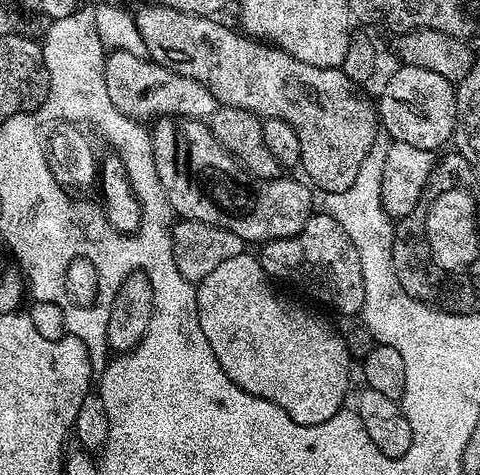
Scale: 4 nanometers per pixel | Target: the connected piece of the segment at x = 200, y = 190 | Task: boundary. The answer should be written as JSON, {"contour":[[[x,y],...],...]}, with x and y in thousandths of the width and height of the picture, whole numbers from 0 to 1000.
{"contour":[[[356,244],[327,248],[315,259],[321,360],[360,444],[377,461],[402,459],[406,467],[471,480],[517,514],[548,514],[619,493],[654,448],[652,402],[631,381],[615,383],[598,371],[517,383],[490,375],[479,360],[442,341],[425,265],[417,253]]]}

